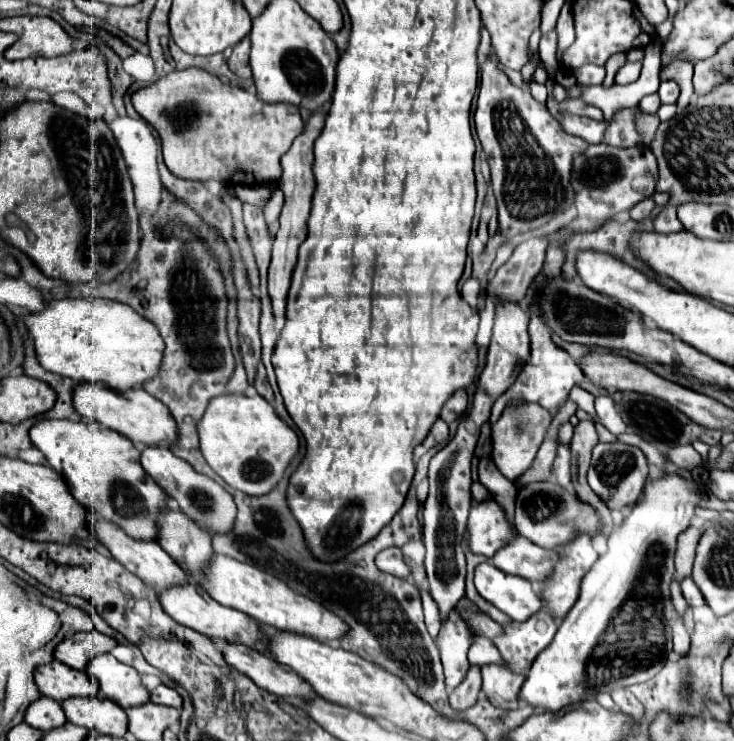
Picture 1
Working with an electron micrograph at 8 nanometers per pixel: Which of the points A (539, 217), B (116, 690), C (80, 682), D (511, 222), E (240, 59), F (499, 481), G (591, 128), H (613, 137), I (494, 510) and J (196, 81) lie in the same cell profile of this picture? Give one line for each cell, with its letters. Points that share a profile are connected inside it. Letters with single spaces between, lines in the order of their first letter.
A D
B
C
E
F
G
H
I
J

